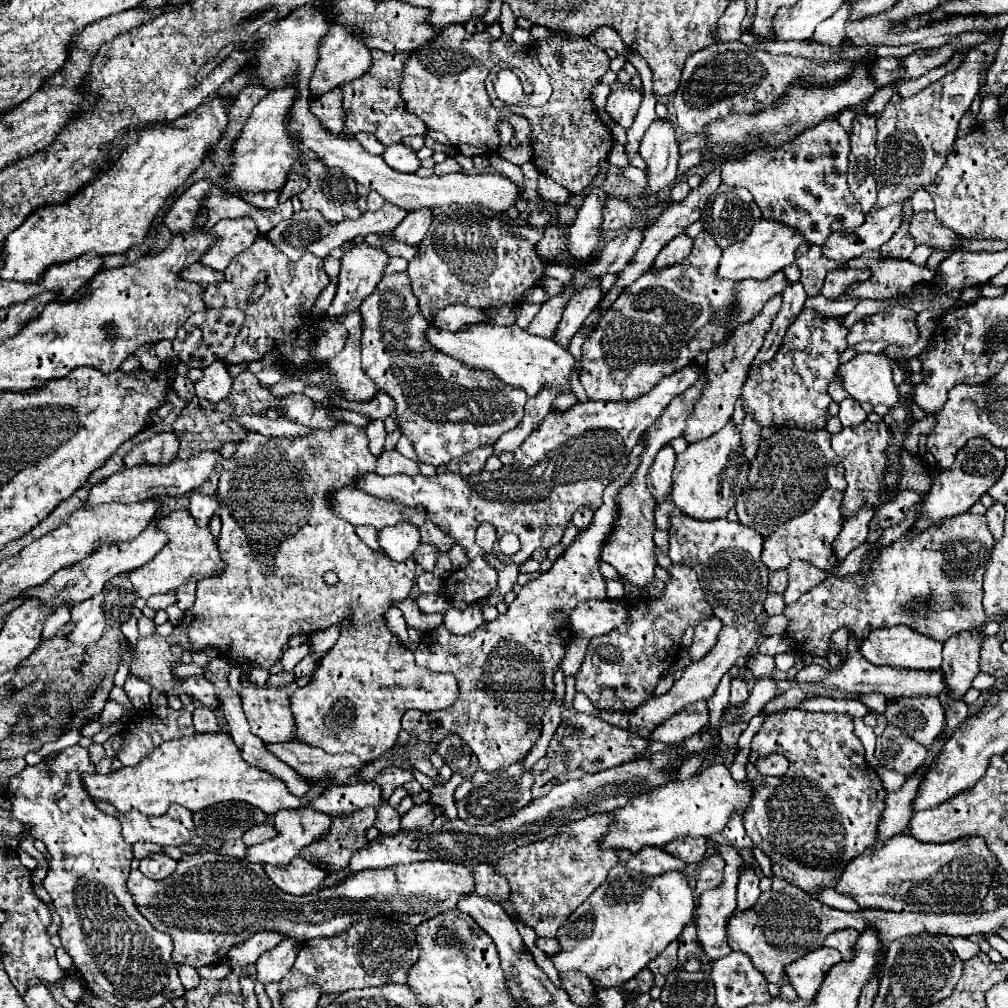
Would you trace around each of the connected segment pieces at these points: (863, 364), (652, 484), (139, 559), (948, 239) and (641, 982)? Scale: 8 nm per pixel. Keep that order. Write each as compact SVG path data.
M859 353L847 365L841 365L837 375L843 377L843 387L859 403L891 407L899 401L897 387L893 383L891 359L883 353Z
M665 445L663 451L657 453L657 457L647 473L649 491L657 501L663 501L667 495L671 495L673 467L675 467L675 451L671 445Z
M151 521L141 533L139 537L127 541L127 543L117 543L117 545L103 545L99 547L97 551L93 551L87 559L79 561L79 563L73 563L61 571L57 571L47 583L43 583L41 587L33 587L29 589L27 593L35 595L35 597L41 597L41 599L47 599L47 603L55 603L55 607L63 601L69 601L69 603L79 603L83 599L89 599L91 595L97 595L103 587L103 583L115 575L121 575L121 573L129 573L133 569L139 569L141 565L145 565L149 559L155 557L155 553L159 549L165 547L167 543L167 535L155 525L155 521Z
M915 213L909 231L917 245L925 243L931 249L941 249L941 251L951 251L955 247L955 241L961 239L951 229L943 227L933 213Z
M643 969L635 979L631 979L631 983L625 983L621 991L627 991L629 995L641 995L641 993L649 993L651 987L653 987L653 977L647 969Z

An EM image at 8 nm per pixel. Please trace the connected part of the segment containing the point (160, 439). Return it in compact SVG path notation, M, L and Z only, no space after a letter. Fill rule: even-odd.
M173 431L159 433L139 445L135 445L127 455L125 455L125 467L135 467L139 463L169 463L169 459L177 457L179 449L179 439Z

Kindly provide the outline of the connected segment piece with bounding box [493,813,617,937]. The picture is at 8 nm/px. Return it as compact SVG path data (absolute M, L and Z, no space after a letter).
M603 813L567 823L559 835L523 845L493 863L493 871L503 875L511 887L509 901L519 921L531 927L537 937L555 937L569 915L607 879L609 869L617 865L617 851L599 851L595 847L595 839L607 831L609 819L611 813Z

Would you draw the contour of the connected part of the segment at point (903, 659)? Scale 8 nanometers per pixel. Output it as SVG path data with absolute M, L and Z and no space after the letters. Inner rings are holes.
M881 627L881 629L871 629L867 637L863 637L861 641L861 655L881 667L881 665L889 665L889 667L901 667L901 669L919 669L919 671L937 671L939 663L941 663L941 647L943 643L933 643L933 639L927 639L925 635L919 635L915 631L911 631L909 627Z

